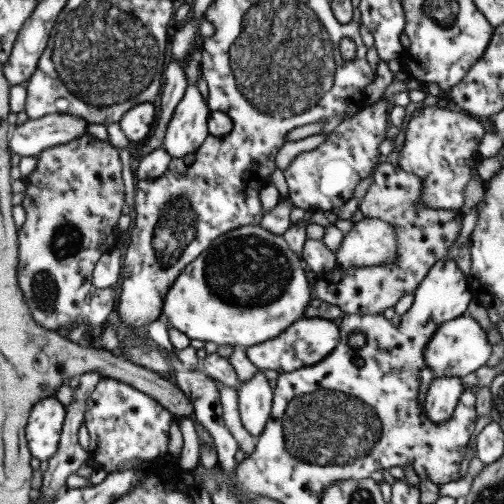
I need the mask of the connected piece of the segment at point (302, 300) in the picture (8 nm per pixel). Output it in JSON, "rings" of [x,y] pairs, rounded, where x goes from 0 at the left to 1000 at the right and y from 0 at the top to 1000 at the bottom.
{"rings":[[[494,444],[476,452],[466,452],[456,460],[446,460],[440,468],[419,480],[419,486],[403,496],[393,512],[387,512],[371,530],[355,544],[345,563],[333,573],[331,585],[325,589],[321,633],[341,651],[357,655],[373,667],[375,673],[401,675],[407,679],[427,679],[429,683],[460,683],[464,688],[490,690],[528,679],[540,671],[548,671],[558,659],[563,659],[577,643],[605,627],[605,615],[617,601],[619,575],[609,554],[605,532],[601,530],[597,512],[571,488],[560,466],[548,466],[532,454],[520,452],[518,444]]]}

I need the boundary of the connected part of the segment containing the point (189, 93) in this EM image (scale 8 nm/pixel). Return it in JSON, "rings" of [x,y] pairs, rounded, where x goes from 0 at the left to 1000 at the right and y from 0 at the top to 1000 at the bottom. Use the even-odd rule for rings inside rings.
{"rings":[[[373,167],[323,274],[321,292],[341,315],[363,315],[375,306],[389,306],[389,298],[415,268],[413,230],[419,220],[389,167]]]}

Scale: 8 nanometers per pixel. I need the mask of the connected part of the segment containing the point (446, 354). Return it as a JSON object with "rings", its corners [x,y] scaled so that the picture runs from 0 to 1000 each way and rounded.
{"rings":[[[931,623],[915,625],[865,653],[841,696],[841,730],[853,730],[861,748],[919,750],[952,728],[964,726],[964,716],[976,706],[976,688],[948,637]]]}

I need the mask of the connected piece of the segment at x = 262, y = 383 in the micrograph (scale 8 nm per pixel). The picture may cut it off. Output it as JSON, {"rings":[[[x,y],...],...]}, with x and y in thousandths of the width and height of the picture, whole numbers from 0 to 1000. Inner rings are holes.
{"rings":[[[512,736],[504,750],[478,762],[470,774],[480,843],[500,867],[510,869],[524,857],[540,813],[542,774],[536,770],[534,754]]]}

